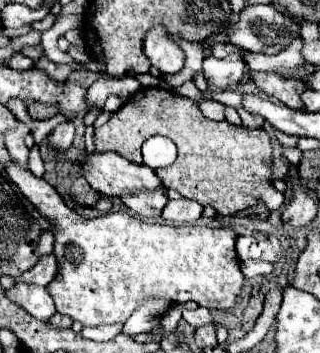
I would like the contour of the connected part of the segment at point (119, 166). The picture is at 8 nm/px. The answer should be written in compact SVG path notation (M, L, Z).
M92 152L84 154L78 162L82 178L98 194L106 198L120 198L124 192L140 188L164 188L154 170L144 164L128 162L116 152Z

